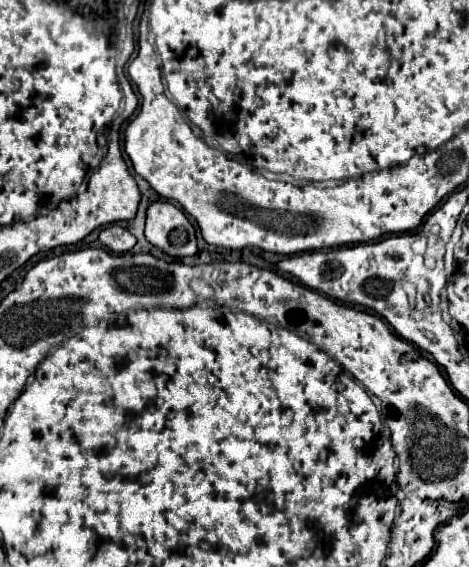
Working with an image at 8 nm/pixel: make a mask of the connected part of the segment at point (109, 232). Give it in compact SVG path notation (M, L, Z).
M119 224L103 228L101 234L99 234L99 240L101 240L101 244L105 244L115 254L129 252L135 246L135 242L137 242L135 236L127 228L123 228Z

